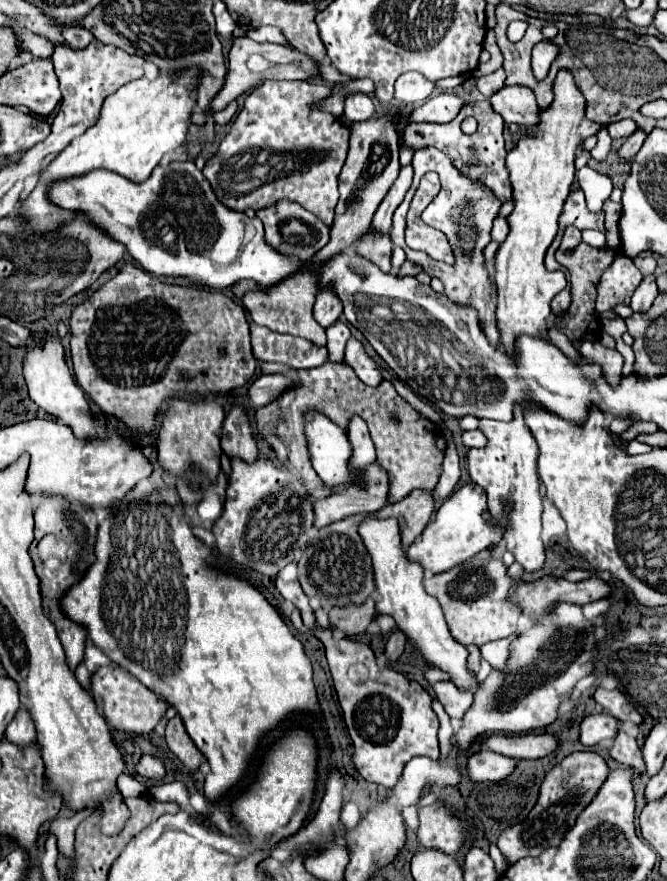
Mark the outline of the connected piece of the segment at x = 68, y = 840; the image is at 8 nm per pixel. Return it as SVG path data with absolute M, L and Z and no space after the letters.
M85 809L75 813L73 817L69 819L63 819L63 817L57 817L49 823L49 831L57 837L57 847L59 847L59 857L65 857L69 861L75 861L75 829L77 825L92 814L92 809Z

